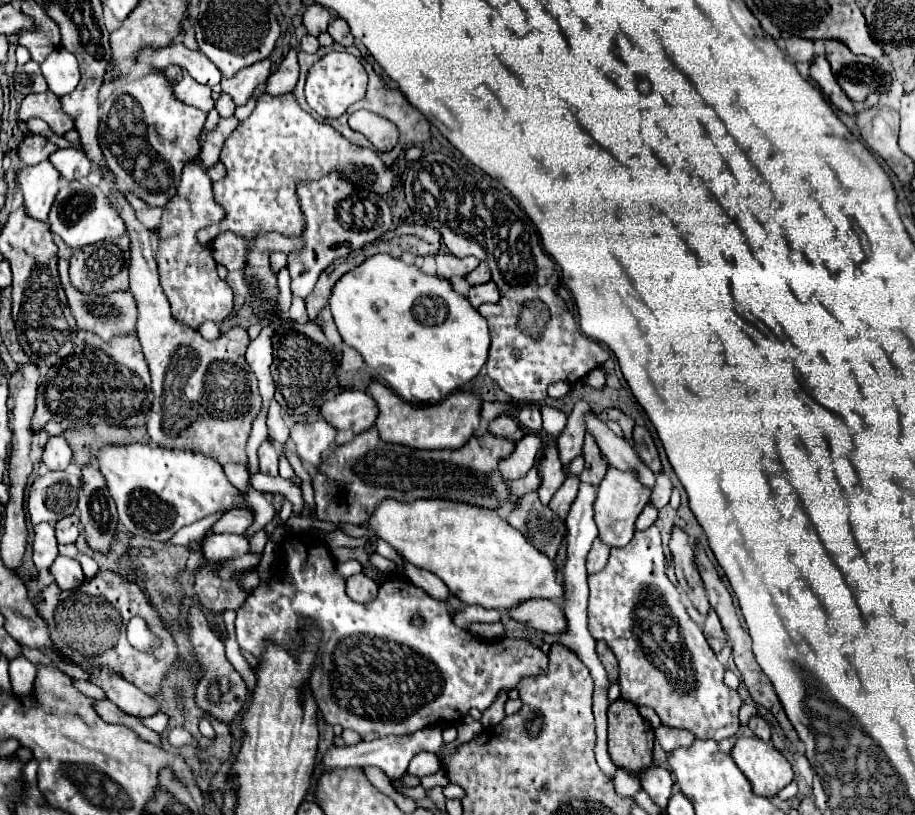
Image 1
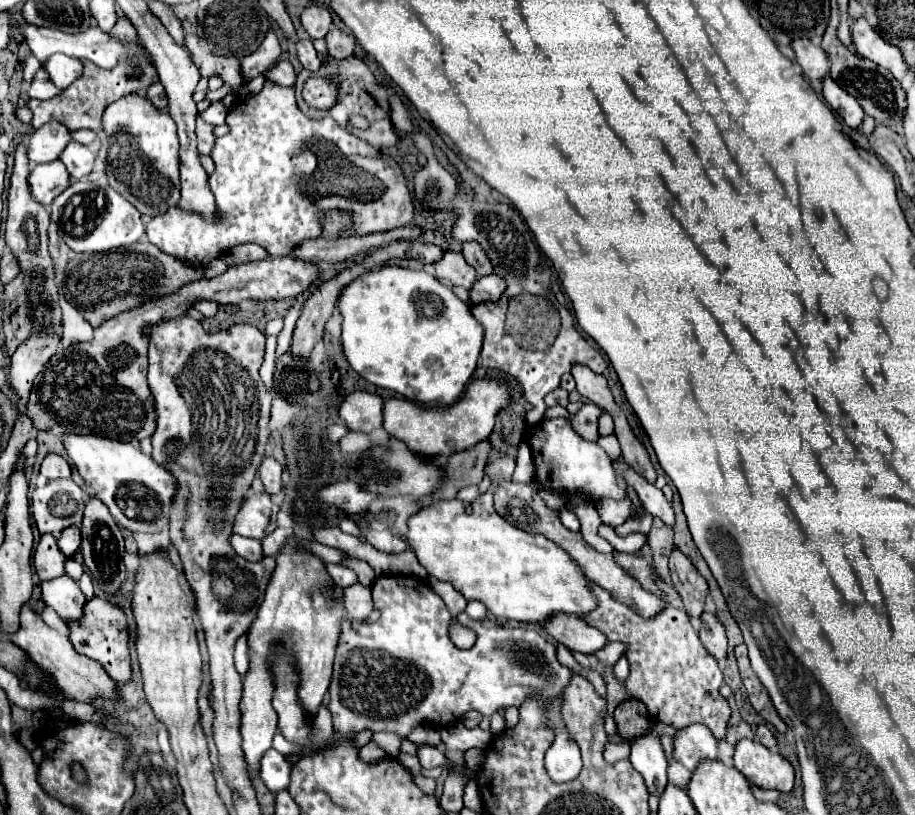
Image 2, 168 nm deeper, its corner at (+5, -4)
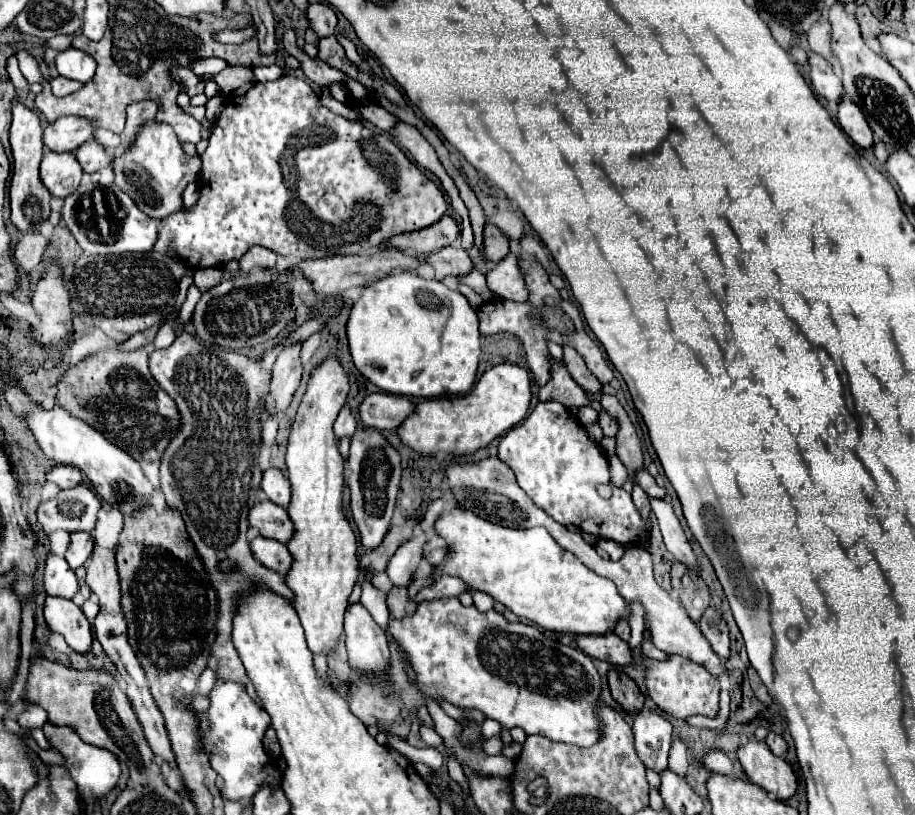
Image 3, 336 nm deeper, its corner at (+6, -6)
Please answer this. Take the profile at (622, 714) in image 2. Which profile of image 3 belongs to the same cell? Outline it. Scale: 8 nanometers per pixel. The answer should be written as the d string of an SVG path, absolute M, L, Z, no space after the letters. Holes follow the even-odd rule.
M611 668L607 672L607 678L609 678L609 688L611 688L613 698L623 706L625 712L635 714L635 712L639 712L643 708L645 696L627 674Z

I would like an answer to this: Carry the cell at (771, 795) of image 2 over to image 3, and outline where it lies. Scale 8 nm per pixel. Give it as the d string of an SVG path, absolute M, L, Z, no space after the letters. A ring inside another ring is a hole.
M709 750L705 756L703 756L703 764L713 770L713 772L719 772L719 774L727 774L727 776L733 776L733 762L727 758L725 752L721 750Z

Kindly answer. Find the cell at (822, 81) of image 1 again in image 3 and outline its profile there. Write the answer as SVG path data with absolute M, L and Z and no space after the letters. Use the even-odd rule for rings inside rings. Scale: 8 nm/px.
M847 100L839 102L839 124L845 134L861 148L873 148L873 132L861 110Z

